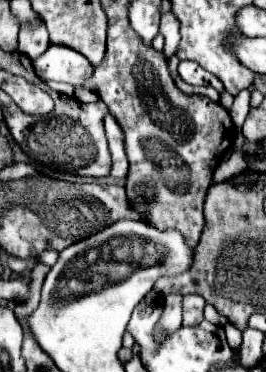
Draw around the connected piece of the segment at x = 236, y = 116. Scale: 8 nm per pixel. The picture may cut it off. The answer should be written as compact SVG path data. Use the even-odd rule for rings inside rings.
M242 90L242 92L234 98L234 104L232 104L232 110L230 110L230 116L232 116L232 120L234 120L235 128L242 128L248 112L250 112L250 90Z

